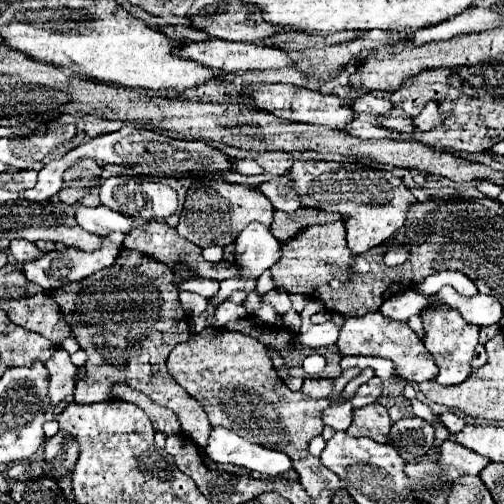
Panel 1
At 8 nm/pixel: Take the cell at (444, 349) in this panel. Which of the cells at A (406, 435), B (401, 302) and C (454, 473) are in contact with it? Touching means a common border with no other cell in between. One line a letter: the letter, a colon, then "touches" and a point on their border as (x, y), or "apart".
A: apart
B: touches (425, 306)
C: apart

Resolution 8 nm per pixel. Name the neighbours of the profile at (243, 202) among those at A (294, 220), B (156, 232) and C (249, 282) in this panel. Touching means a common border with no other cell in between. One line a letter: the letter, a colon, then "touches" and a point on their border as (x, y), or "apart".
A: touches (272, 219)
B: touches (188, 239)
C: touches (249, 224)

